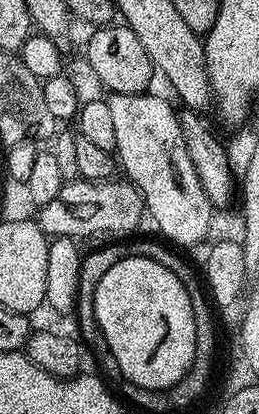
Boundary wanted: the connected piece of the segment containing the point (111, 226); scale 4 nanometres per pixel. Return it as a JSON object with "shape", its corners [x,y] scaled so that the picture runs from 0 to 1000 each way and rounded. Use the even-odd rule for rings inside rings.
{"shape":[[[494,432],[417,437],[251,437],[197,490],[139,507],[135,531],[178,572],[359,572],[371,563],[498,563],[564,522],[560,483]]]}

